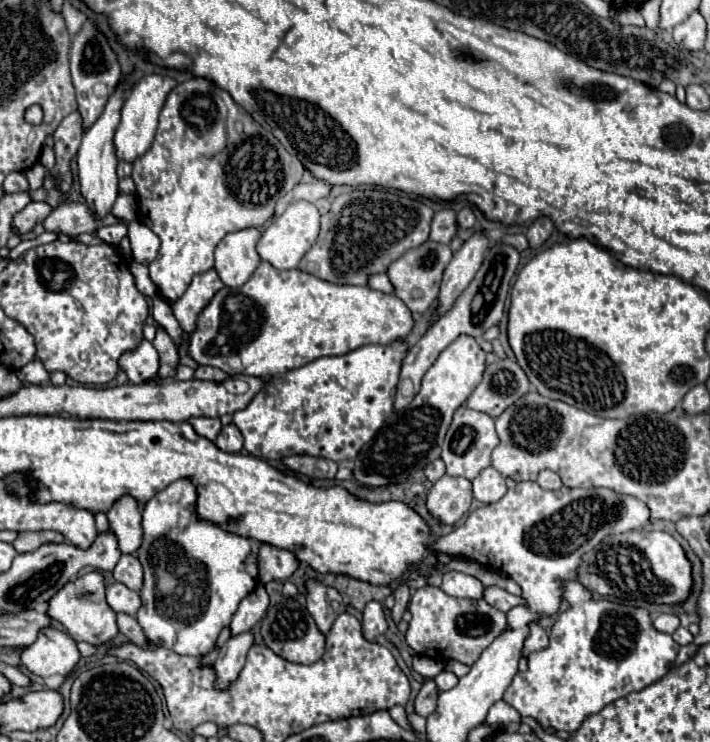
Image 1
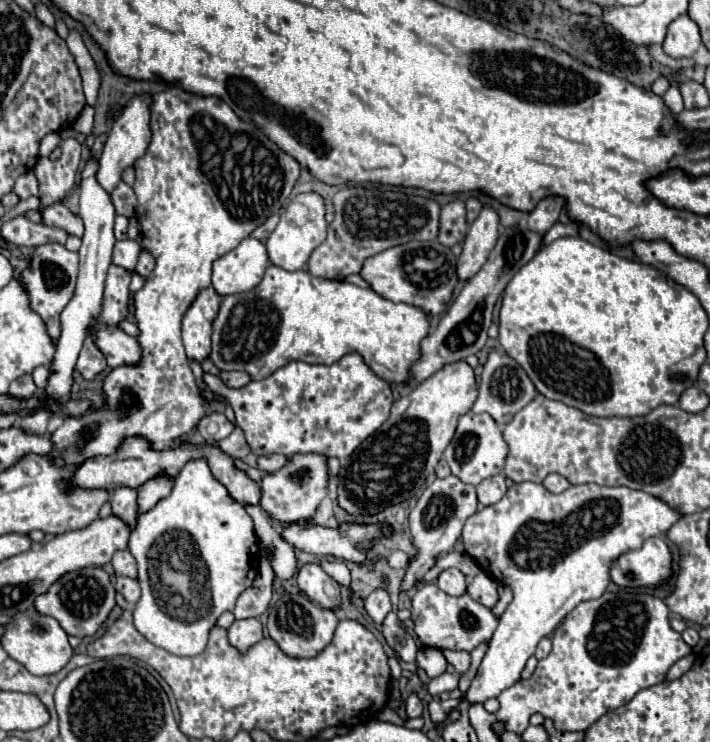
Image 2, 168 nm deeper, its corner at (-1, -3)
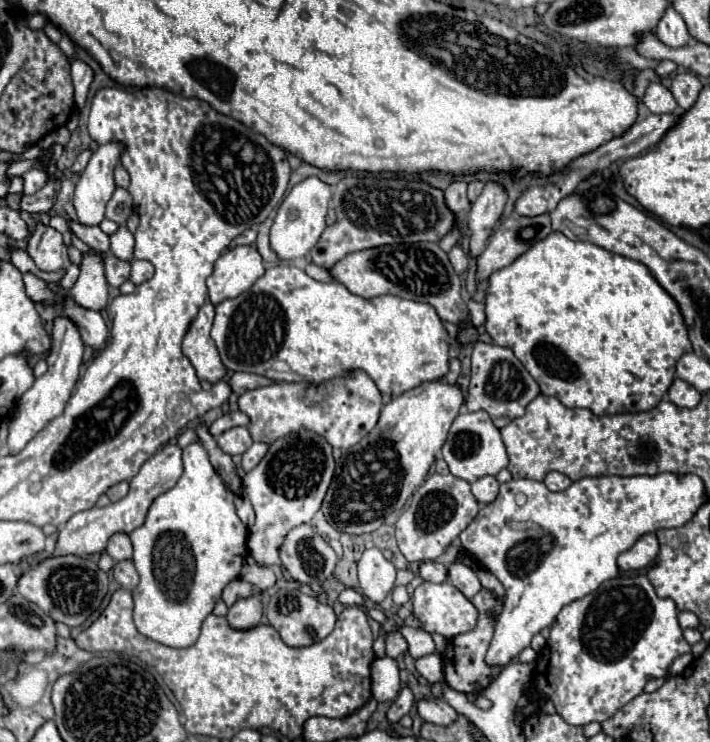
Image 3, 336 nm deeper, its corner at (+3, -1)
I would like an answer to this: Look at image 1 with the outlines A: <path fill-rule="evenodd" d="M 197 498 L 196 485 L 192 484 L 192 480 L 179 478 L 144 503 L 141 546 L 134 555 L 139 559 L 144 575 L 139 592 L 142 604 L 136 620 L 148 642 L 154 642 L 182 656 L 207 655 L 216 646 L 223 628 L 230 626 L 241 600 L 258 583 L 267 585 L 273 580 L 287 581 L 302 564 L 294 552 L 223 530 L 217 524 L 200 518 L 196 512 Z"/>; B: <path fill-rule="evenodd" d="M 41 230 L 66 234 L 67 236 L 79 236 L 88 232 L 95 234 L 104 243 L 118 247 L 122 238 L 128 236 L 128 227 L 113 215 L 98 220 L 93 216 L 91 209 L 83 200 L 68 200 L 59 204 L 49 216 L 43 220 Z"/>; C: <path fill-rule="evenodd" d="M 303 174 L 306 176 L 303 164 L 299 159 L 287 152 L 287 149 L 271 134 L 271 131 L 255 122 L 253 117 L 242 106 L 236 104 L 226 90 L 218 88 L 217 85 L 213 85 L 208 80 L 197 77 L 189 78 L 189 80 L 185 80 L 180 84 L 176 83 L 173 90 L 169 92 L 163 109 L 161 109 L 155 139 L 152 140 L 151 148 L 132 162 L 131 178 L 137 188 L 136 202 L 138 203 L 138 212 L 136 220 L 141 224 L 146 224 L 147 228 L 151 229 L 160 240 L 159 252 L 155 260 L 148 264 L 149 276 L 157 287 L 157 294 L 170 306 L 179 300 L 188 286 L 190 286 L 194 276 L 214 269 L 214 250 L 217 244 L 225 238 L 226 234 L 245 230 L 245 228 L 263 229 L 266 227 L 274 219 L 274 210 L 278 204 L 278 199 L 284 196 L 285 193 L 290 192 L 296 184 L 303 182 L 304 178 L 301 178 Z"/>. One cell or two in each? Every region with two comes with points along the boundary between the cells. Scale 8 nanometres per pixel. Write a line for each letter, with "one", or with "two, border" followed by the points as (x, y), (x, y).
A: two, border (260, 543), (257, 551), (259, 582)
B: two, border (119, 222), (102, 225), (92, 233)
C: one

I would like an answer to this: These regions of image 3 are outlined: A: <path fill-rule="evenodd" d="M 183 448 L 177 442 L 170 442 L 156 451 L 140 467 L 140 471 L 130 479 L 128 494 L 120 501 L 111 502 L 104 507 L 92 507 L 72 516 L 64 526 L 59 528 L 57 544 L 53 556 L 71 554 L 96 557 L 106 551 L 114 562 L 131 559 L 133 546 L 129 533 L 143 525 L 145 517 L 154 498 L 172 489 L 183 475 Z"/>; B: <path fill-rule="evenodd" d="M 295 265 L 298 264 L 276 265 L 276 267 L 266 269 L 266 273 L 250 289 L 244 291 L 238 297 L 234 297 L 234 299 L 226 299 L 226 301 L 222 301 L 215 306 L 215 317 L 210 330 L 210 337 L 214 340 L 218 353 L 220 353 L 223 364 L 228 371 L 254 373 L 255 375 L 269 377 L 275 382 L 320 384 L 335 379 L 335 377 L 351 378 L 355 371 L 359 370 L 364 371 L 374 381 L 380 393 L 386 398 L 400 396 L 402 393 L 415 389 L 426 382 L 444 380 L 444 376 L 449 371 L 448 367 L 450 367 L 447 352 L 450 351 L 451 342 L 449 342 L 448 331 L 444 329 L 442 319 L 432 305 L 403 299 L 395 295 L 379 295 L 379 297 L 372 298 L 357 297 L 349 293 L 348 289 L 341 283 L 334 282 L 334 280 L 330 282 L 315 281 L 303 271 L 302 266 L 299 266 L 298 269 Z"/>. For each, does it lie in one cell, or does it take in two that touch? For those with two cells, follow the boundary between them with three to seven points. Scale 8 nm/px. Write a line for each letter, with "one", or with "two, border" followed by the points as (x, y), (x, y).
A: two, border (128, 534), (123, 531), (116, 532), (106, 542), (105, 549)
B: one

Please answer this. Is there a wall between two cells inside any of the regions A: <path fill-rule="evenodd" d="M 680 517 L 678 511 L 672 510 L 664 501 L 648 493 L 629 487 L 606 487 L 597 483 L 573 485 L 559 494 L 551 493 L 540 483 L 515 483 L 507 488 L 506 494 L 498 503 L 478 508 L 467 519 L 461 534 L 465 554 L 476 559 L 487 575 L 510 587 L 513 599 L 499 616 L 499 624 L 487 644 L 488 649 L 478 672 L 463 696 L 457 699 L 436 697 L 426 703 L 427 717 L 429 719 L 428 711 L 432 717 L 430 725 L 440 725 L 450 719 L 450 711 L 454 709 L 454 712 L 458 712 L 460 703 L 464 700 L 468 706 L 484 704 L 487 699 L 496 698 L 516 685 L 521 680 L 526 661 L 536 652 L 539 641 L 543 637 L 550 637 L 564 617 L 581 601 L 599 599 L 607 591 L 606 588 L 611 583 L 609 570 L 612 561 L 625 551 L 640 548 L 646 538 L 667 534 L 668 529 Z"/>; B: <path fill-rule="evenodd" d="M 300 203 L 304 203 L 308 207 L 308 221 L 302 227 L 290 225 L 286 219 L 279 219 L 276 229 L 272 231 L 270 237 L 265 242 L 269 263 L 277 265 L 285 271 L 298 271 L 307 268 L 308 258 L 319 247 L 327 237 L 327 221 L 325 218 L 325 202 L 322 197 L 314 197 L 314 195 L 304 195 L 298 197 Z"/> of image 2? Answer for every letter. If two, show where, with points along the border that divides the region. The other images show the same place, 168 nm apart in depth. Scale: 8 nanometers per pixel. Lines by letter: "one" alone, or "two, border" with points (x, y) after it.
A: one
B: one

